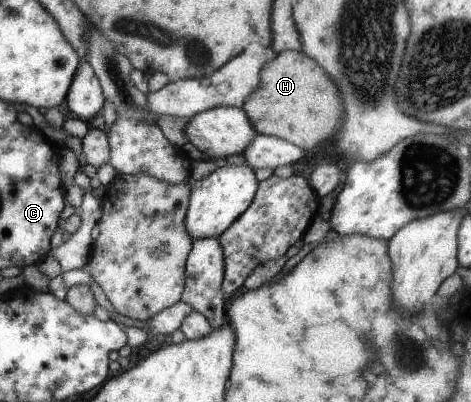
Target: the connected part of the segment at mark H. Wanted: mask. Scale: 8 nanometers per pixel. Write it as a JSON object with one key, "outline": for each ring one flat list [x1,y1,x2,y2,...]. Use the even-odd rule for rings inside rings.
{"outline":[[285,50,264,64,259,77,257,87,242,105,257,134,284,139,305,151,339,131,343,123,341,97,333,81,313,59]]}

